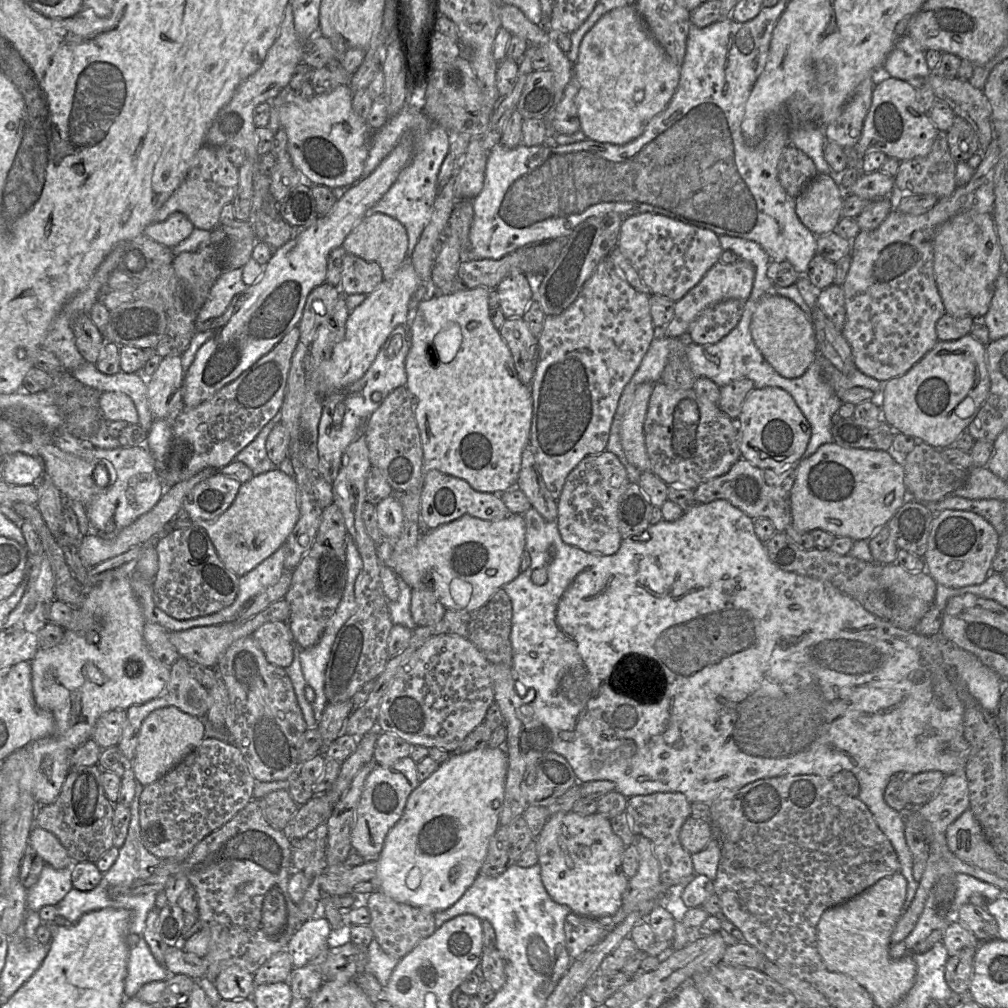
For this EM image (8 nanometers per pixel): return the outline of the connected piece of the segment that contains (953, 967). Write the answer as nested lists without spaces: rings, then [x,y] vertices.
[[[964,948],[949,956],[945,967],[945,981],[953,992],[963,993],[969,990],[975,951],[975,948]]]

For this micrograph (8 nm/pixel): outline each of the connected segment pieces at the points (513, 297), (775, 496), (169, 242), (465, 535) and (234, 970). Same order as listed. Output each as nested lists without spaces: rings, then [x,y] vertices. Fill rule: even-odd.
[[[511,272],[498,284],[496,290],[505,319],[522,318],[533,300],[529,279],[522,272]]]
[[[740,458],[727,473],[701,483],[694,490],[694,497],[697,503],[709,503],[718,499],[727,500],[752,519],[767,518],[776,531],[784,532],[792,525],[790,494],[795,479],[796,465],[781,472],[775,472],[772,469],[758,468]]]
[[[174,212],[164,221],[153,221],[143,235],[168,248],[173,248],[190,236],[194,225],[181,212]]]
[[[508,514],[505,519],[499,521],[488,521],[482,520],[470,515],[464,515],[457,520],[450,523],[443,524],[433,530],[427,531],[420,536],[418,543],[412,549],[406,551],[405,553],[394,553],[392,551],[391,557],[388,562],[385,562],[385,566],[389,566],[396,575],[402,579],[411,589],[430,589],[433,591],[436,598],[441,604],[445,606],[448,610],[454,610],[457,612],[468,612],[475,611],[484,606],[490,598],[506,584],[513,581],[521,573],[520,564],[524,552],[526,551],[526,523],[523,515],[521,514]]]
[[[232,965],[222,970],[214,984],[221,999],[224,1000],[252,998],[256,986],[253,974],[237,965]]]

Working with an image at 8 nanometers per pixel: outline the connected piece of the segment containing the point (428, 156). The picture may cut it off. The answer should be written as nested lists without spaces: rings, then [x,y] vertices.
[[[423,99],[422,104],[406,104],[397,115],[389,118],[382,128],[373,131],[369,154],[365,161],[361,178],[370,176],[377,166],[392,152],[406,131],[411,131],[415,137],[413,157],[410,163],[400,172],[397,180],[389,190],[370,209],[370,214],[383,213],[401,222],[408,235],[406,260],[409,260],[423,230],[430,221],[434,202],[438,195],[438,174],[444,159],[450,153],[450,144],[452,142],[452,135],[442,126],[433,122],[424,112]]]

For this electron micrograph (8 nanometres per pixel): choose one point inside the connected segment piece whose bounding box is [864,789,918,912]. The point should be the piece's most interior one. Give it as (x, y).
(892, 823)

